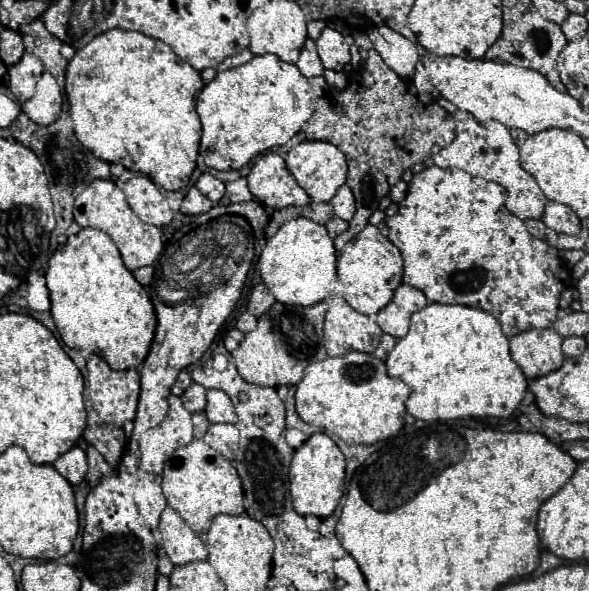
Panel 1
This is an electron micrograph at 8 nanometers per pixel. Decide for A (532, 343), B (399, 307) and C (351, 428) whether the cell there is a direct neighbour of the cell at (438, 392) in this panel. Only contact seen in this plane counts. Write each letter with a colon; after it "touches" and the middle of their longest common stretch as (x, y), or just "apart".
A: touches (515, 361)
B: touches (409, 321)
C: touches (402, 381)

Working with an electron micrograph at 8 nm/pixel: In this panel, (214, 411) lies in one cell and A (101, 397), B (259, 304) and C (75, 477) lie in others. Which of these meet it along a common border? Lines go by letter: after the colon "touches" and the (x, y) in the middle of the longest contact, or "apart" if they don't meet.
A: apart
B: apart
C: apart

